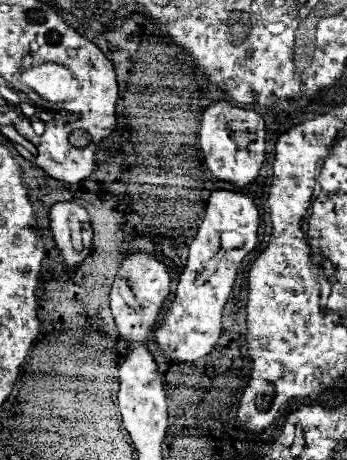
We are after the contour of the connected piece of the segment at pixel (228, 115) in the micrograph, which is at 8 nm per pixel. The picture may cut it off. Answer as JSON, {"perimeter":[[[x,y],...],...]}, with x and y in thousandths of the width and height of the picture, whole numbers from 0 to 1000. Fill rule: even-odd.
{"perimeter":[[[628,217],[628,222],[611,222],[588,243],[582,243],[582,274],[576,274],[576,322],[588,330],[588,343],[594,343],[594,361],[605,365],[605,374],[634,387],[634,391],[657,391],[657,396],[674,396],[680,404],[709,404],[720,400],[738,383],[764,350],[767,317],[764,317],[764,265],[749,252],[738,248],[732,239],[715,239],[715,235],[692,235],[669,222],[651,222],[651,217]],[[654,274],[671,285],[671,278],[692,283],[692,278],[709,278],[709,283],[729,285],[735,276],[755,278],[749,296],[738,304],[726,304],[709,322],[686,322],[686,313],[669,304],[669,296],[657,291]]]}

